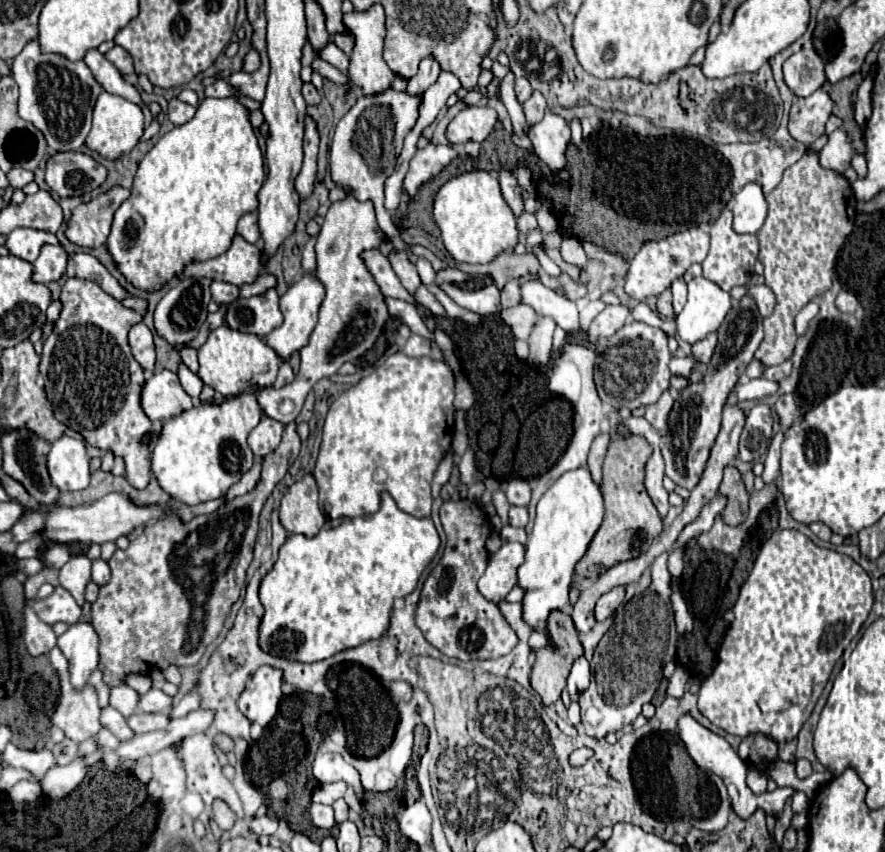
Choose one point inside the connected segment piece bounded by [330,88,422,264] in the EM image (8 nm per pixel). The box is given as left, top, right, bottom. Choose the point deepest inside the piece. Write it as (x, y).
(372, 133)

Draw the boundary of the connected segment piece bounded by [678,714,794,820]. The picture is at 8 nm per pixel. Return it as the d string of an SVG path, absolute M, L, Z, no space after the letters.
M682 714L682 716L680 716L680 720L678 720L678 736L684 740L688 752L690 752L690 756L692 756L692 760L698 764L698 768L708 770L708 772L714 772L714 774L718 774L722 780L726 778L724 784L726 784L726 788L728 788L728 796L730 796L730 800L732 800L732 808L736 810L736 814L738 814L740 818L748 818L748 814L752 814L752 810L756 810L756 808L764 808L767 813L774 815L777 820L780 818L786 798L788 798L790 794L794 794L792 788L777 787L774 792L764 792L764 794L760 794L760 796L752 794L752 790L746 786L746 772L748 772L748 768L744 766L744 762L740 760L740 756L732 750L732 746L730 746L722 736L718 736L718 734L710 732L708 728L704 728L702 724L698 724L690 714Z

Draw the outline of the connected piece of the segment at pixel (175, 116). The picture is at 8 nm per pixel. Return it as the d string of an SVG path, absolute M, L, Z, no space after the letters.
M172 98L172 100L168 102L168 116L170 116L170 122L176 124L176 126L192 120L192 114L194 114L194 112L196 112L194 106L184 104L184 102L180 102L178 98Z

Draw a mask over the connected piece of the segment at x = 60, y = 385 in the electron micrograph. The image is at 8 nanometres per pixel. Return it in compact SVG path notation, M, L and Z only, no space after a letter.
M82 278L64 282L60 302L60 318L44 342L40 360L40 374L46 380L46 396L54 408L54 418L80 432L90 446L120 456L126 464L128 484L142 490L150 482L150 448L146 438L152 432L152 424L140 404L146 382L144 370L128 344L128 330L142 322L142 316L120 306L96 282Z

